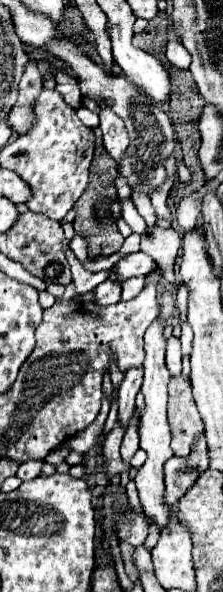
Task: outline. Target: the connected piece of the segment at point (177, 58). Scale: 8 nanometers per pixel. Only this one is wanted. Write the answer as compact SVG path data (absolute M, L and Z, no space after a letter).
M178 40L176 42L168 42L166 56L168 56L168 60L170 60L172 66L184 68L184 70L190 66L190 60L192 60L192 56L186 52L186 48Z

